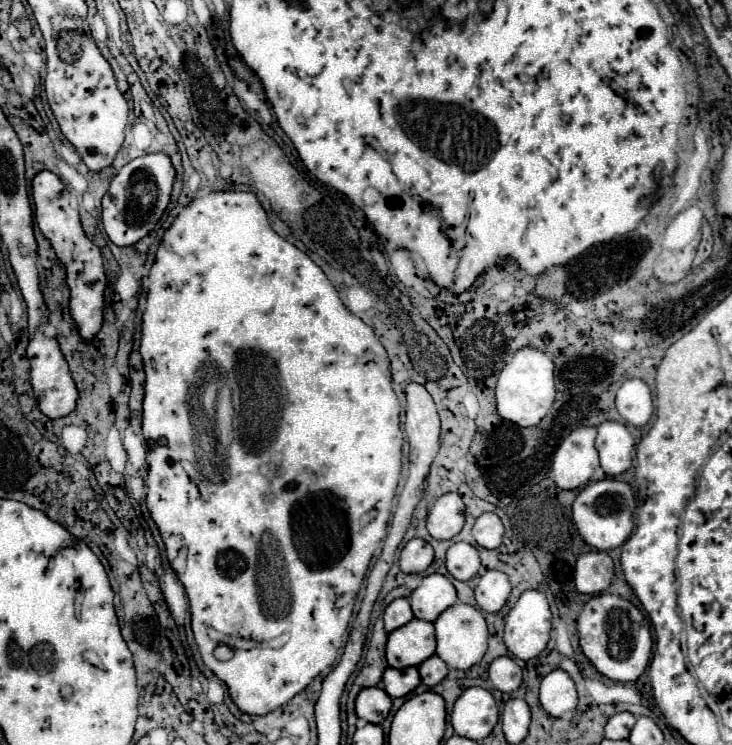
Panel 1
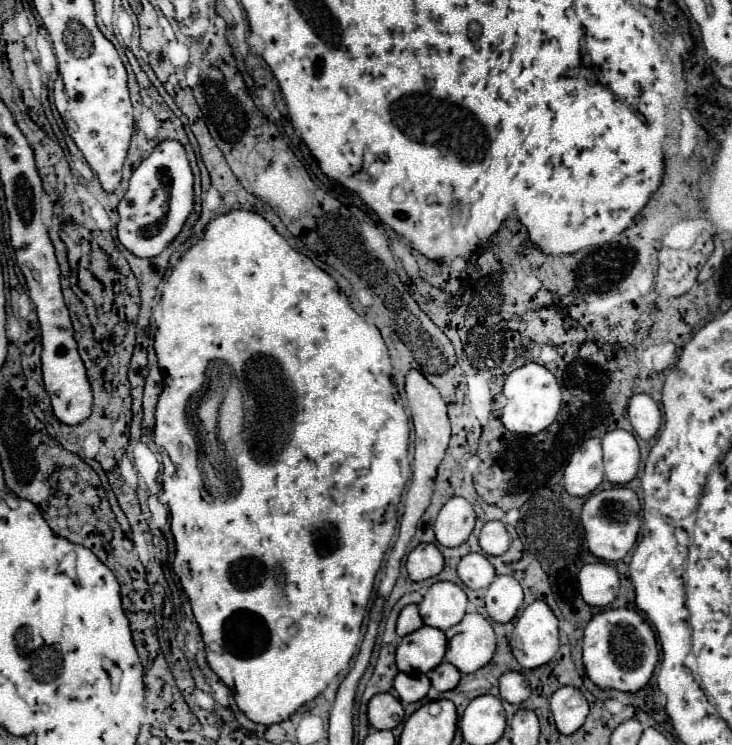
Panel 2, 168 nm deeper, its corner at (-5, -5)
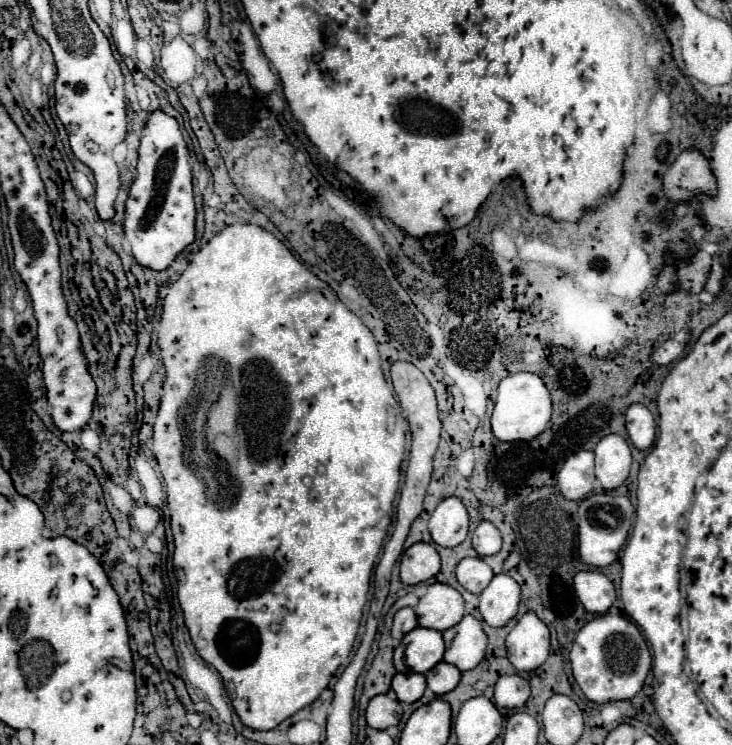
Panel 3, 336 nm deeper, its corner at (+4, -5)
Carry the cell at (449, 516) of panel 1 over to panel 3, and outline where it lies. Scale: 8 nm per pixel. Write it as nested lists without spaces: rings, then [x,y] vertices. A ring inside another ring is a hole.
[[[454,496],[444,498],[444,502],[440,502],[432,512],[428,530],[432,534],[432,540],[440,546],[452,548],[462,544],[464,538],[468,536],[466,506]]]

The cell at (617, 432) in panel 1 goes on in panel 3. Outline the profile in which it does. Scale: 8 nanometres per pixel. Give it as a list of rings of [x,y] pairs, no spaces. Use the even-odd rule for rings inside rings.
[[[618,434],[604,436],[594,448],[596,454],[596,478],[604,490],[616,490],[630,474],[632,454],[626,440]]]

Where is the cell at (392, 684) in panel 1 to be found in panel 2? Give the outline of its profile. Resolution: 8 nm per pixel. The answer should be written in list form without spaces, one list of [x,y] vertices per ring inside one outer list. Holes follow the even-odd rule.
[[[403,672],[395,676],[395,684],[393,684],[395,692],[399,694],[399,700],[405,704],[425,698],[429,686],[431,682],[427,674],[403,674]]]

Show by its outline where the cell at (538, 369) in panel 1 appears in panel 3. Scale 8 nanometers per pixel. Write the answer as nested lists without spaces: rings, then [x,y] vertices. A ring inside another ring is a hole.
[[[518,372],[514,376],[504,378],[498,386],[498,396],[492,412],[492,434],[500,442],[520,442],[520,440],[530,442],[546,430],[550,414],[552,414],[552,400],[542,378],[530,372]]]

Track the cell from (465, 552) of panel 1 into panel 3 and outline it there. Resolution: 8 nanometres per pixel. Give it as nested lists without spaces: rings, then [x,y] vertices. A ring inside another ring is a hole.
[[[464,558],[456,568],[456,578],[468,592],[480,594],[494,578],[494,572],[482,558]]]

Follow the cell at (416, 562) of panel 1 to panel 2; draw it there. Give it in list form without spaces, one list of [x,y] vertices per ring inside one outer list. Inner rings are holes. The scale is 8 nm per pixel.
[[[421,544],[407,554],[407,572],[415,582],[437,576],[443,570],[443,556],[435,544]]]

